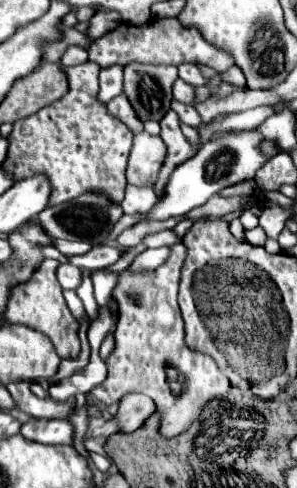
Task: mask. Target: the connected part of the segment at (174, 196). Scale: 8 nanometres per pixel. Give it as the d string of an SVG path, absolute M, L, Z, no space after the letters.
M239 131L239 133L229 133L223 135L219 139L213 139L209 143L205 143L195 157L191 157L189 161L181 163L171 179L169 185L165 189L165 197L149 211L149 219L151 221L163 221L169 217L177 217L177 215L185 215L191 209L207 203L207 199L215 193L219 193L221 189L241 183L241 181L249 181L255 177L257 169L261 169L269 157L263 155L261 151L261 143L265 141L265 137L259 131Z

